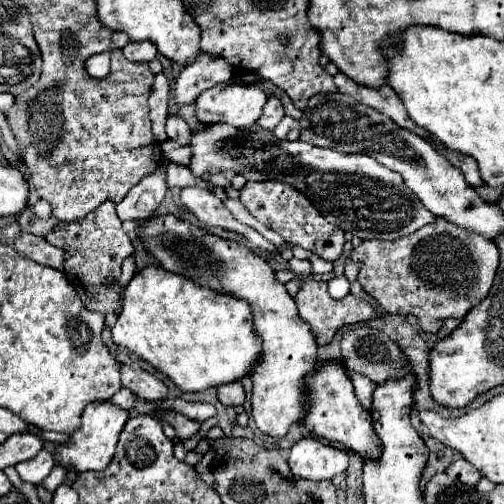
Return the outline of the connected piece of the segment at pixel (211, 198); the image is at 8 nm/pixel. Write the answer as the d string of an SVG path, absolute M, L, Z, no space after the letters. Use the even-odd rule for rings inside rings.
M189 186L181 190L181 204L191 210L197 220L205 226L221 226L233 232L243 234L247 240L253 242L253 246L261 248L261 250L269 250L275 252L275 246L271 242L267 242L261 234L257 234L253 228L237 222L231 212L225 208L225 204L209 190L199 188L199 186Z

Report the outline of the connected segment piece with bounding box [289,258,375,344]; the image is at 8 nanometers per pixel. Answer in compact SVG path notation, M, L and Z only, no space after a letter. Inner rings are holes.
M291 258L289 260L289 266L291 270L301 278L305 280L303 288L299 290L299 294L295 296L295 302L297 302L297 308L299 308L299 316L311 324L311 330L317 338L319 344L327 344L333 336L333 332L343 326L343 324L353 324L353 322L359 322L359 320L371 320L375 316L373 308L369 302L365 300L359 300L355 298L353 294L347 294L343 300L333 300L327 292L327 284L325 282L313 282L311 280L311 262L309 260L297 260L297 258ZM343 318L343 320L341 320Z

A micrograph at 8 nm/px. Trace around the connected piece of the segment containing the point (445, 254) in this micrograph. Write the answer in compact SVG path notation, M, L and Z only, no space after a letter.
M445 218L419 228L417 232L397 240L363 240L351 252L353 260L363 262L359 270L359 284L363 290L379 302L385 312L391 314L413 314L427 334L435 334L445 318L463 318L473 304L483 300L493 284L495 270L499 266L499 250L493 240L483 238L471 230L465 230Z

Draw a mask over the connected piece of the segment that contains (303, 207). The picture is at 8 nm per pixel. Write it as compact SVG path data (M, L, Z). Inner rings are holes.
M247 182L239 194L241 194L239 200L243 202L243 206L267 228L281 234L285 242L311 250L313 254L317 254L329 262L335 262L341 256L343 244L345 244L345 234L337 226L329 224L317 212L317 208L293 186L281 184L281 182Z

